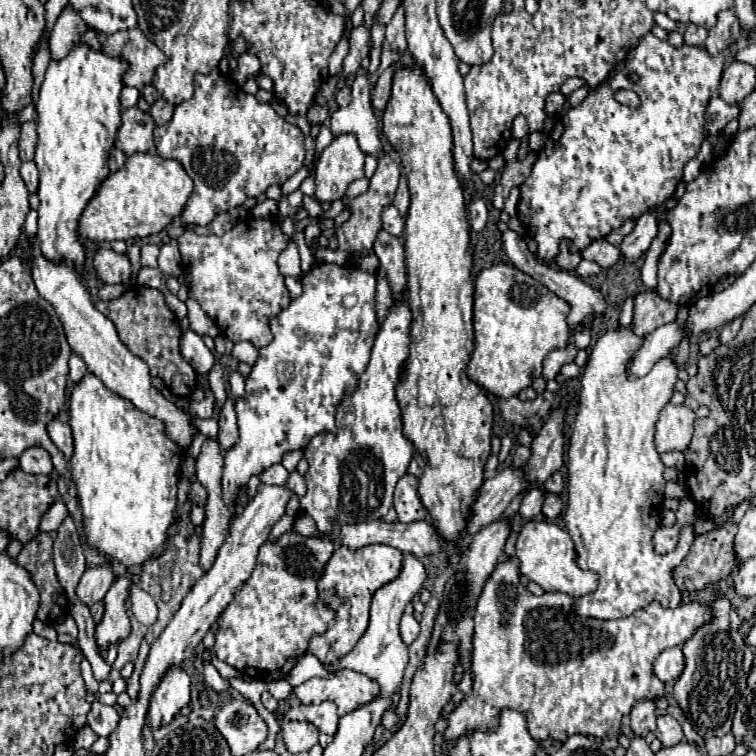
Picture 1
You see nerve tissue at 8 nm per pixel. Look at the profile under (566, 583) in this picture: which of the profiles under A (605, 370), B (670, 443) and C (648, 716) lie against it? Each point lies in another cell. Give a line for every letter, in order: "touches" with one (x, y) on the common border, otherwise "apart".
A: touches (578, 563)
B: apart
C: apart

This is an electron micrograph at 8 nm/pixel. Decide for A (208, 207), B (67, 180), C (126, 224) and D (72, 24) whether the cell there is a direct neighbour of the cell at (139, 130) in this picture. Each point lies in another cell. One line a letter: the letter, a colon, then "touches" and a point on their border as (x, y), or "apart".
A: touches (153, 137)
B: touches (118, 127)
C: touches (139, 152)
D: apart

